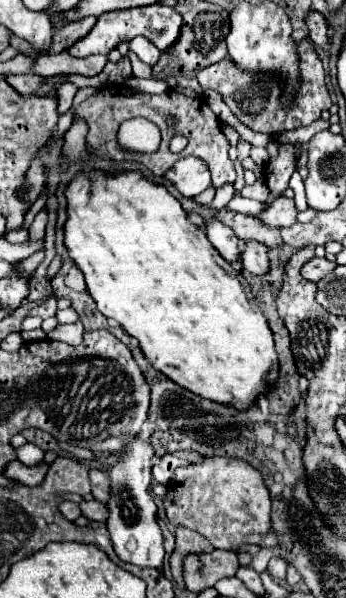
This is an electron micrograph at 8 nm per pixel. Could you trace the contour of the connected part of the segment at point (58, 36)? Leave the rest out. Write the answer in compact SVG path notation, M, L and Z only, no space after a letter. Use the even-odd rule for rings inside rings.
M86 17L86 19L70 21L62 29L56 29L54 37L52 37L50 53L62 53L62 51L66 51L78 39L82 39L84 35L88 35L88 31L92 31L94 23L96 23L96 17Z

